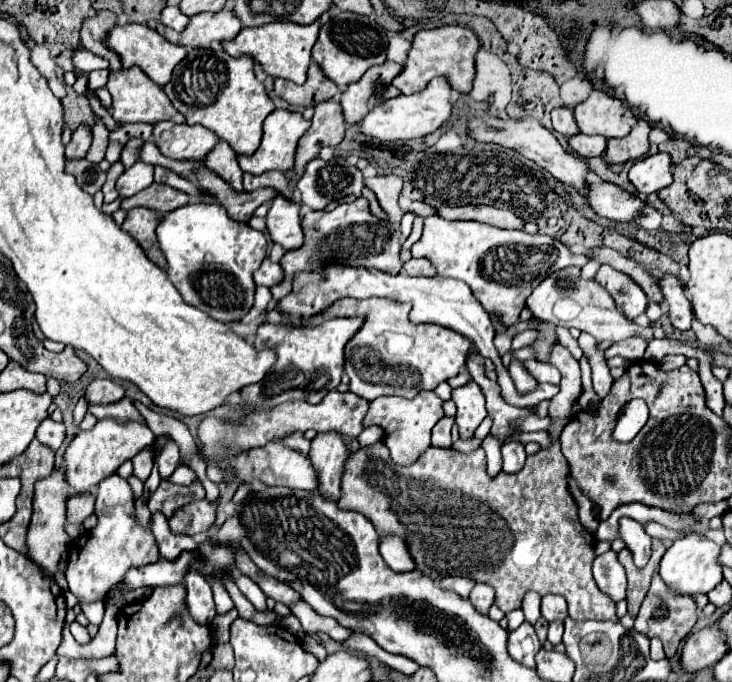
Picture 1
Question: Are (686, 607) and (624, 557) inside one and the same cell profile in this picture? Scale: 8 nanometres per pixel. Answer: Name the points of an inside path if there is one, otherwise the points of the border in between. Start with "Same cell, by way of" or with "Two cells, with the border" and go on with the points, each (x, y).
Two cells, with the border (634, 618), (636, 618), (640, 610), (642, 601), (646, 598), (652, 577), (659, 572)

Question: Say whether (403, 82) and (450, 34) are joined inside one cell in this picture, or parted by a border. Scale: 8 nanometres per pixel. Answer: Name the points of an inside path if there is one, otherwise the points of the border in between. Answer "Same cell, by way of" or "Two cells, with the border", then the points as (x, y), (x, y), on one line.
Same cell, by way of (406, 77)

